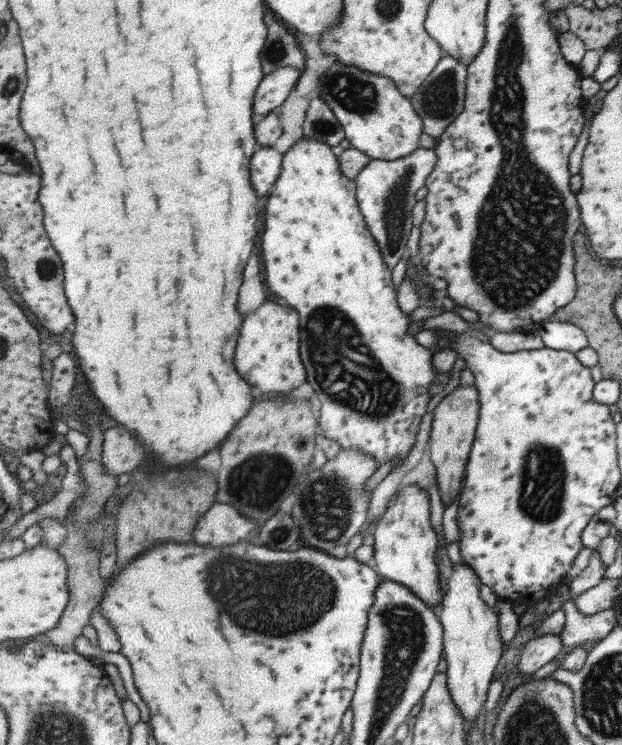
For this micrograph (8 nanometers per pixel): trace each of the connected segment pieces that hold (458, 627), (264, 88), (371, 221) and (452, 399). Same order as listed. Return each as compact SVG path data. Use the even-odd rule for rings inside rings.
M467 562L453 563L453 571L446 577L446 588L443 610L440 620L444 627L444 654L448 661L446 672L449 682L449 692L453 694L453 702L457 708L461 708L461 714L467 718L466 726L475 726L479 714L485 710L487 704L487 694L491 680L496 674L501 663L501 656L504 654L503 635L500 628L500 616L493 608L489 608L483 598L481 598L481 583L479 574L473 570Z
M285 66L265 75L257 88L255 104L253 104L254 112L266 117L275 110L279 110L289 98L291 90L297 86L301 74L301 69L295 66Z
M418 149L413 155L399 160L371 159L365 169L357 176L357 200L361 212L367 220L373 237L380 244L385 261L389 269L395 268L399 260L408 255L407 242L413 232L413 210L418 199L418 192L426 187L429 176L434 172L437 164L436 150Z
M475 383L456 389L445 396L433 410L433 419L429 437L431 458L437 467L437 481L444 505L450 513L463 489L466 469L476 440L477 427L481 416L481 396Z

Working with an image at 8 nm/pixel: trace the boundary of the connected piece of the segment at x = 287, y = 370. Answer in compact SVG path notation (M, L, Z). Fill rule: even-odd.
M267 302L261 307L255 309L255 312L249 311L245 318L243 334L241 334L241 346L237 348L237 366L241 366L241 375L249 378L252 386L259 388L260 393L289 394L292 390L299 388L307 380L307 368L301 358L301 332L299 332L299 311L291 306L283 306L277 302Z

